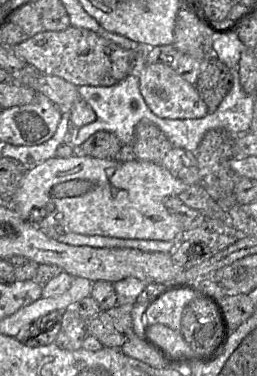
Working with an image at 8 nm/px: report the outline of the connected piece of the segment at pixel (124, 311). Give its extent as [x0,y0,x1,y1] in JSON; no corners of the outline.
[86,305,135,348]

